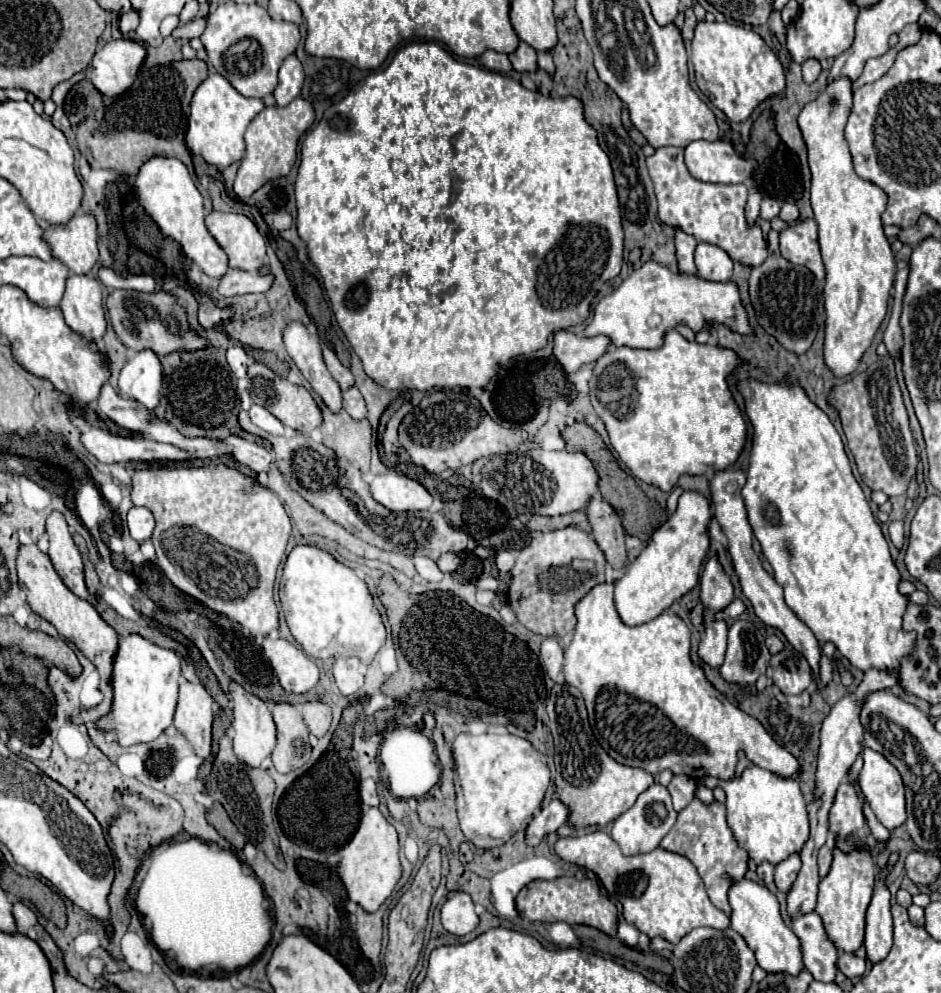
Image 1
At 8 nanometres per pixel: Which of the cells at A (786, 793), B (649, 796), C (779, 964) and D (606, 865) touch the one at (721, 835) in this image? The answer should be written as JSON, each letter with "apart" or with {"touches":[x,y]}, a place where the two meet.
{"A":{"touches":[736,840]},"B":{"touches":[669,831]},"C":{"touches":[727,893]},"D":{"touches":[700,878]}}

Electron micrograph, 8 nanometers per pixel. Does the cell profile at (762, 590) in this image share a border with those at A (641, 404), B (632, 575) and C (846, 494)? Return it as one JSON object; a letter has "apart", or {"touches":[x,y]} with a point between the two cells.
{"A":{"touches":[720,469]},"B":{"touches":[711,507]},"C":{"touches":[792,609]}}

